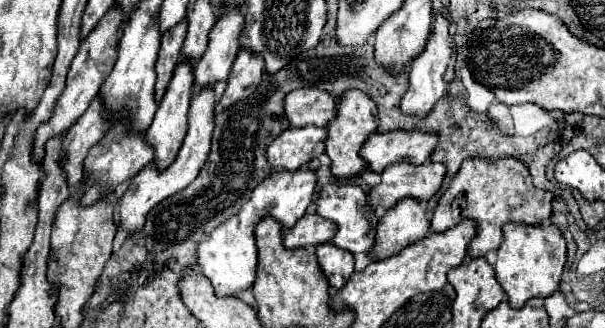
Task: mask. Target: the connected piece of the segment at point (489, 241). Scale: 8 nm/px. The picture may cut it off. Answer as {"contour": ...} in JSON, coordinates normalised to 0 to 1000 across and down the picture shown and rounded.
{"contour":[[[798,476],[765,488],[755,537],[745,549],[745,567],[729,598],[719,652],[712,665],[716,707],[736,707],[755,689],[765,665],[779,665],[788,677],[788,720],[775,744],[775,780],[792,787],[808,762],[821,762],[831,738],[831,683],[898,683],[911,665],[914,646],[914,591],[901,579],[888,579],[878,561],[878,530],[861,482],[821,482],[808,488]]]}

